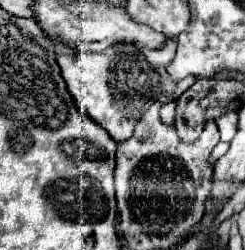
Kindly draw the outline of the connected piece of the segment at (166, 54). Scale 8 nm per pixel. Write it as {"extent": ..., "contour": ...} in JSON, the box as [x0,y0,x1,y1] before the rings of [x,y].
{"extent":[142,40,176,68],"contour":[[[168,40],[162,48],[152,50],[152,48],[144,48],[142,54],[146,56],[146,60],[156,68],[156,66],[166,66],[170,64],[170,60],[174,58],[174,48],[176,48],[176,40]]]}

